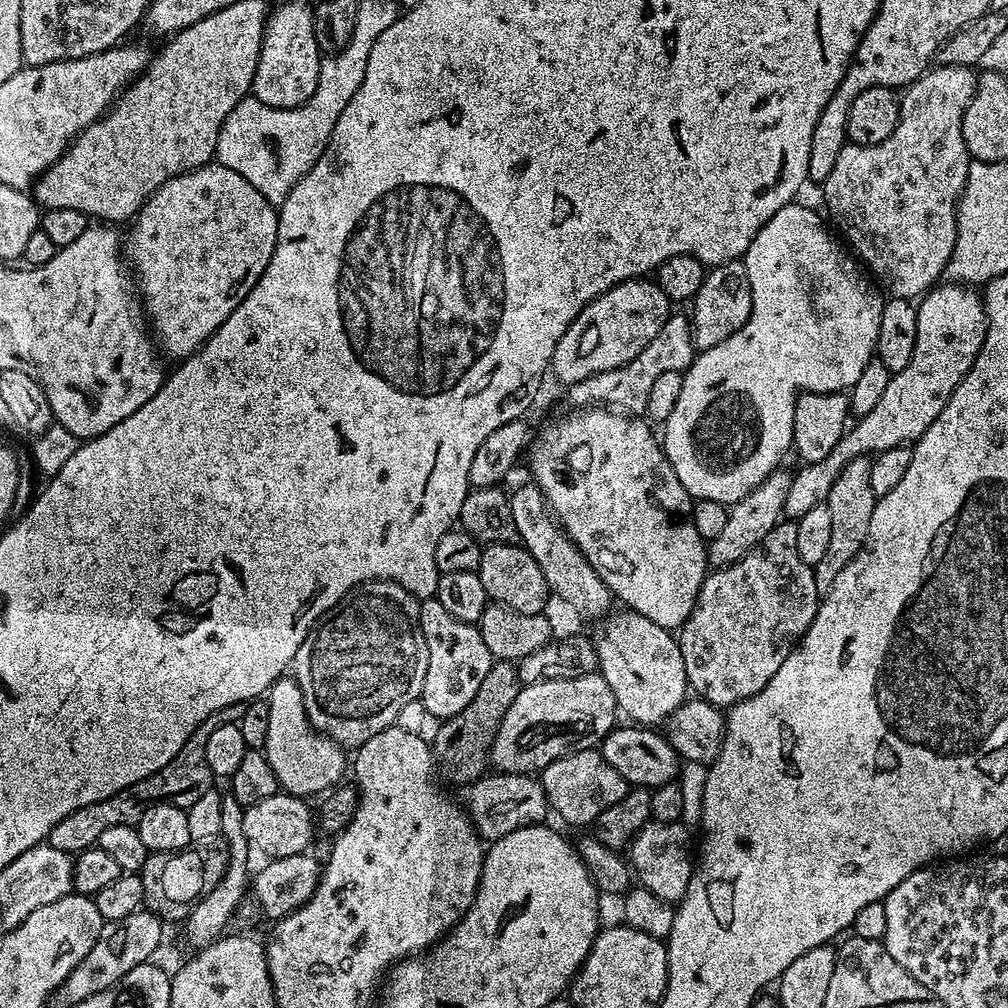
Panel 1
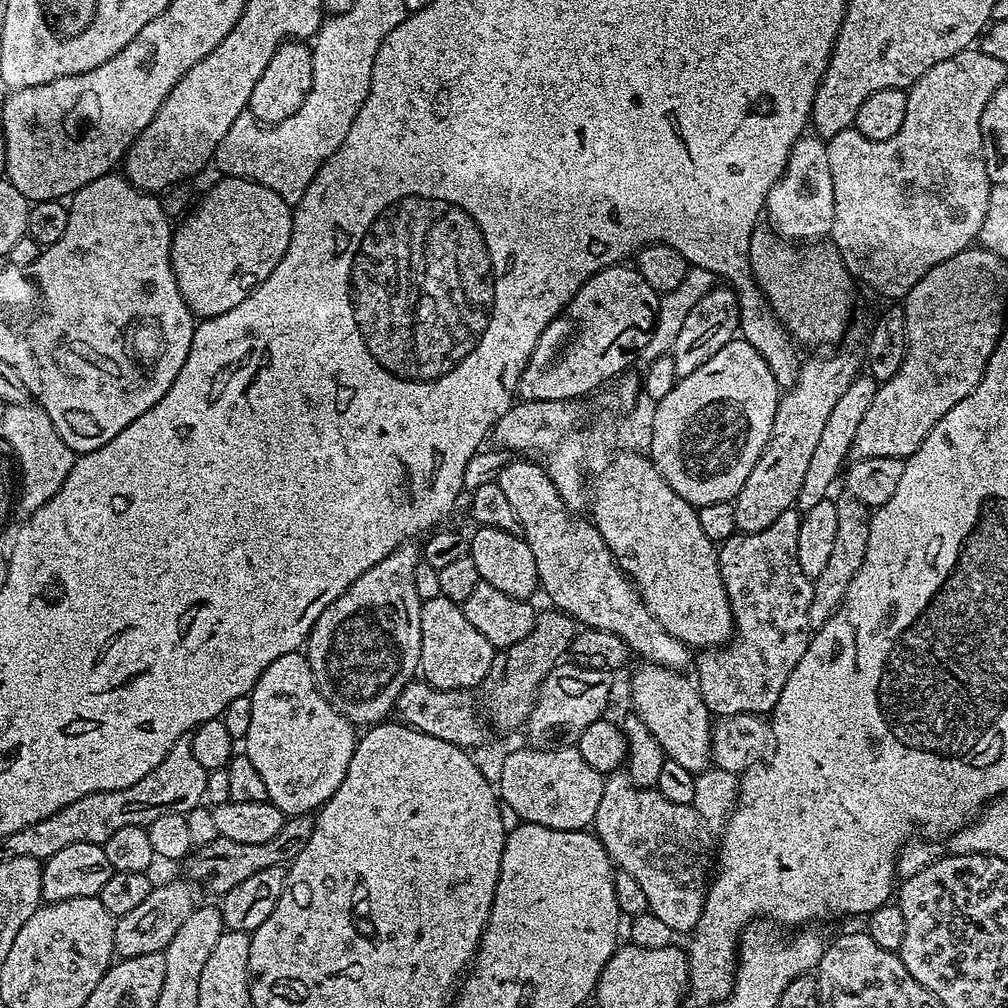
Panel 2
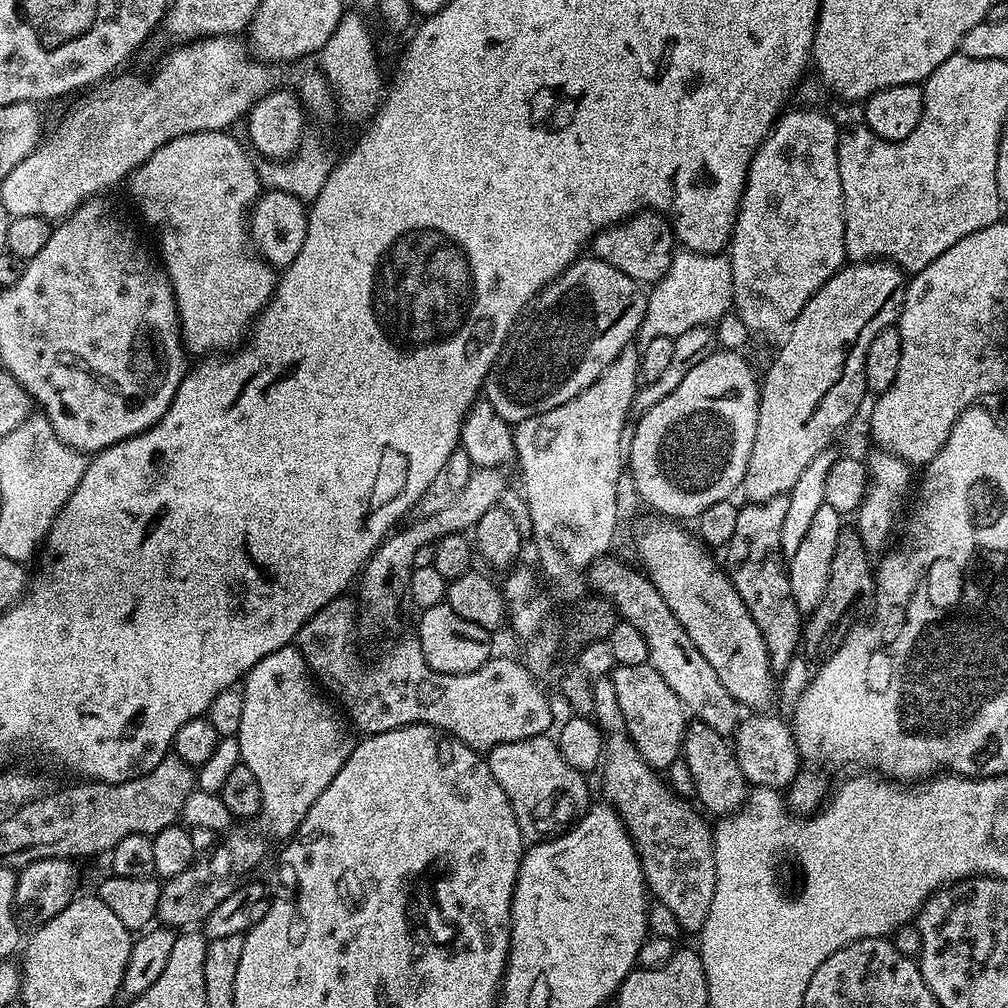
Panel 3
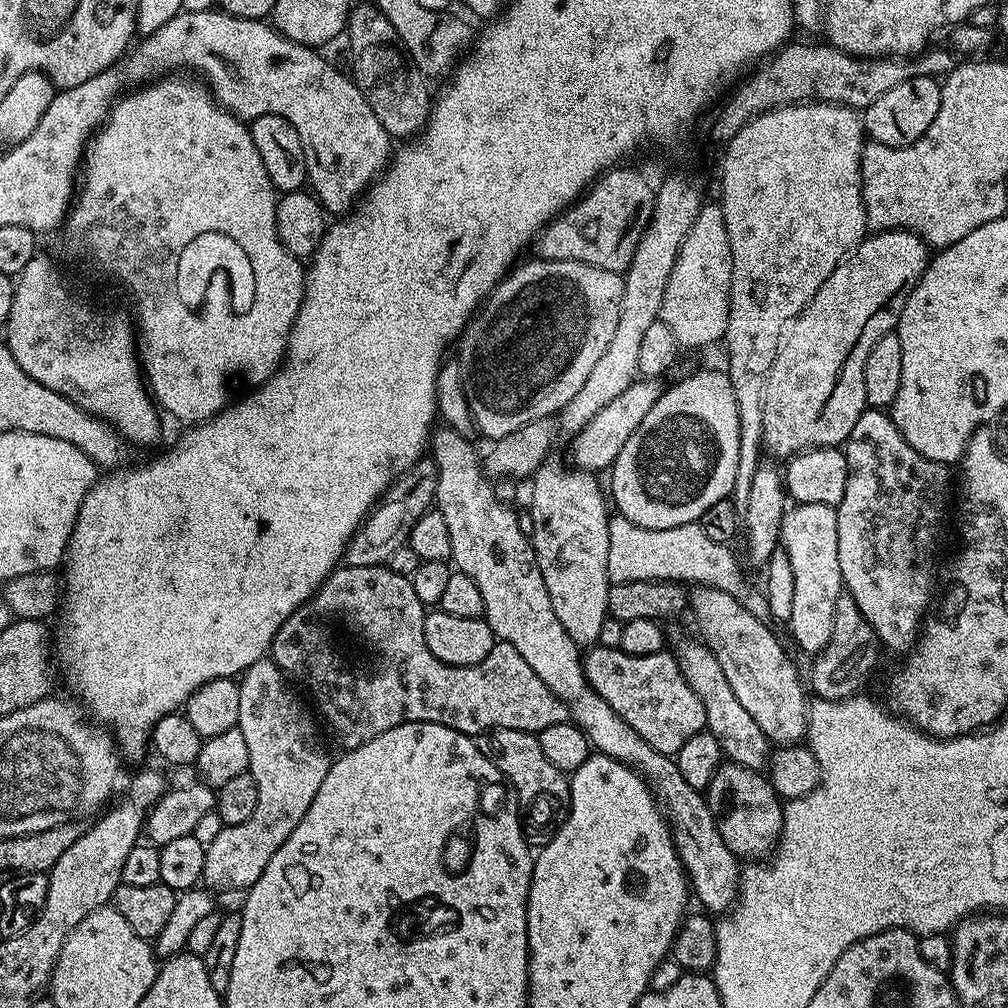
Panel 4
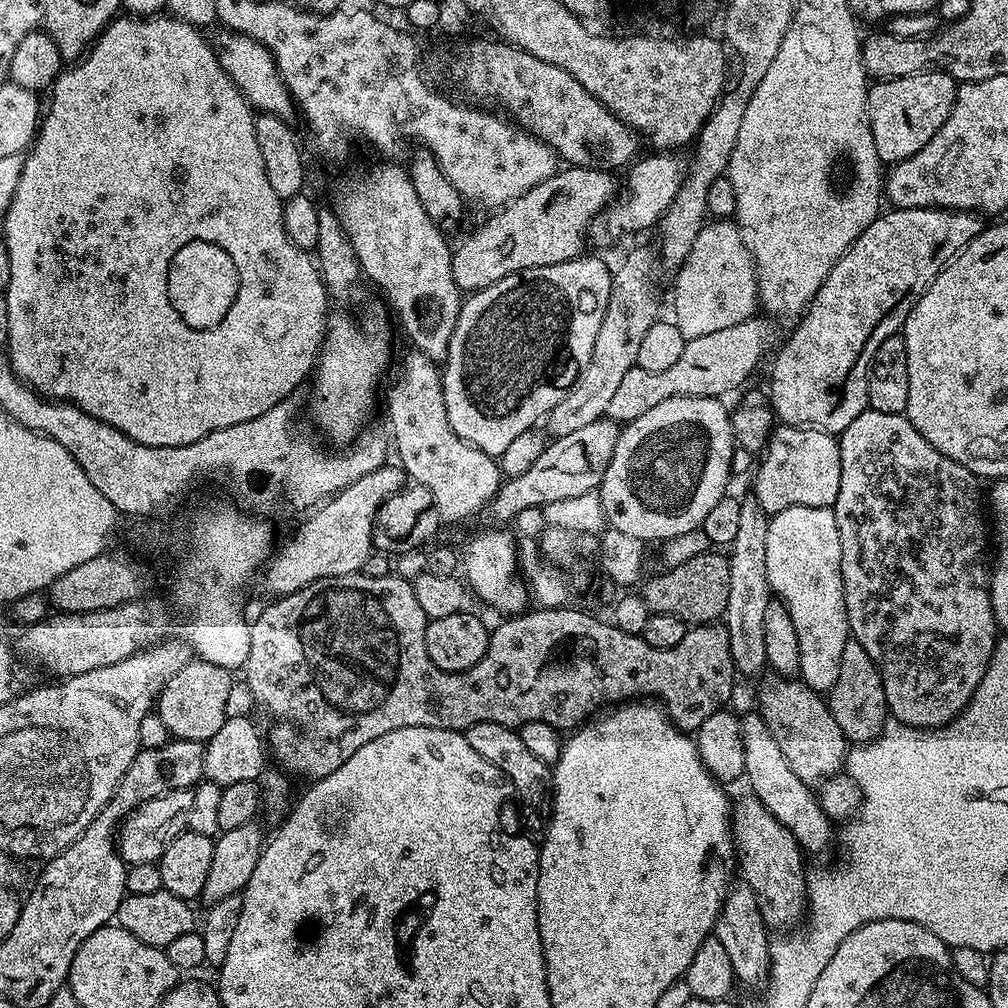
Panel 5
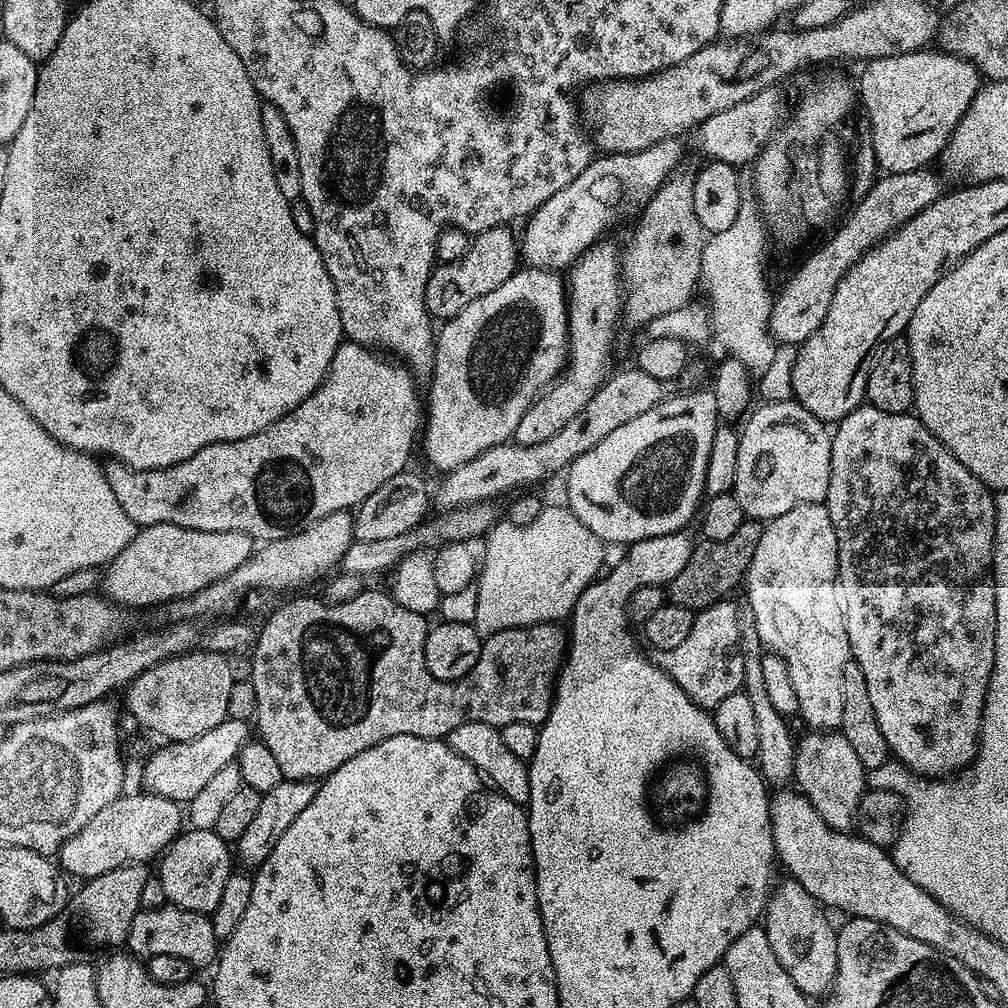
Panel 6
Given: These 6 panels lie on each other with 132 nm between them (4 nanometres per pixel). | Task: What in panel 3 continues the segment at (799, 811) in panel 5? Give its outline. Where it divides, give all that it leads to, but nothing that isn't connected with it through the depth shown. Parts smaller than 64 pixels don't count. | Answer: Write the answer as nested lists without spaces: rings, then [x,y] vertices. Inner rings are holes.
[[[601,558],[588,569],[586,580],[590,588],[596,591],[593,593],[600,598],[610,598],[616,607],[617,617],[623,623],[634,626],[638,634],[642,634],[648,647],[648,663],[654,670],[658,670],[658,674],[662,674],[666,686],[670,686],[670,690],[678,694],[685,709],[699,723],[710,726],[710,730],[722,737],[731,737],[742,719],[741,705],[736,703],[730,690],[722,686],[718,674],[714,674],[714,669],[710,667],[710,662],[706,662],[698,646],[690,642],[690,634],[682,630],[682,622],[674,618],[674,612],[666,606],[662,594],[658,594],[643,571],[635,567],[627,568],[622,561],[612,559]]]

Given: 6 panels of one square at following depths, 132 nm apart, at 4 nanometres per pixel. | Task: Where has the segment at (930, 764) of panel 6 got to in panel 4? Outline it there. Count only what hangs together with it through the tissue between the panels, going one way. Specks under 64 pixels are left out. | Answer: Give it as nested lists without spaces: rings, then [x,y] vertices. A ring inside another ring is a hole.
[[[865,410],[858,418],[858,422],[854,422],[854,430],[850,430],[842,451],[848,463],[846,494],[842,494],[842,502],[835,505],[835,510],[838,518],[838,566],[842,570],[844,587],[847,595],[854,598],[858,610],[862,610],[862,618],[866,618],[866,622],[870,622],[877,641],[883,647],[885,644],[892,652],[904,654],[916,643],[922,621],[929,611],[928,603],[932,600],[932,579],[936,576],[936,547],[940,544],[940,535],[943,534],[944,523],[948,520],[948,495],[954,492],[954,476],[952,480],[951,474],[948,473],[951,472],[949,465],[939,464],[918,454],[918,450],[914,450],[914,446],[910,446],[910,442],[906,442],[906,438],[902,438],[898,426],[894,426],[891,415],[884,410]]]

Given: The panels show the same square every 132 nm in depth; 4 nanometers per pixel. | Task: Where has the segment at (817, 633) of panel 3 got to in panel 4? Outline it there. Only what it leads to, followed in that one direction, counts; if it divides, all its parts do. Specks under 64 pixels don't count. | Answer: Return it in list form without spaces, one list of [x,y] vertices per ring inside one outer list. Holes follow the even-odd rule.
[[[841,594],[834,606],[834,630],[830,642],[826,642],[823,650],[815,653],[813,659],[816,661],[812,664],[811,691],[813,688],[816,691],[815,695],[822,700],[846,700],[857,695],[863,689],[860,687],[867,682],[868,675],[876,668],[876,648],[878,649],[878,641],[870,622],[866,622],[866,618],[862,618],[862,610],[858,610],[852,596]]]

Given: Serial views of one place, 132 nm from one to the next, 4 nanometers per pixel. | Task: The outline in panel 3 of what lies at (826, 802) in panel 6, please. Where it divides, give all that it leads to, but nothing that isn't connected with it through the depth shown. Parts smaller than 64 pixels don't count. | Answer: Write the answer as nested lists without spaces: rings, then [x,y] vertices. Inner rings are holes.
[[[648,514],[648,517],[636,528],[636,556],[641,564],[639,567],[648,577],[648,581],[656,587],[658,594],[662,594],[666,606],[674,612],[674,618],[682,622],[682,630],[690,634],[690,642],[698,646],[702,658],[710,662],[714,674],[718,674],[722,686],[730,690],[736,703],[748,710],[767,709],[764,707],[771,702],[772,691],[775,690],[776,684],[772,681],[774,673],[768,661],[766,642],[754,618],[750,618],[750,610],[746,610],[746,602],[738,598],[738,590],[734,590],[721,561],[717,557],[715,560],[712,557],[715,555],[701,544],[689,529],[688,533],[684,528],[687,527],[675,519],[665,518],[659,514]]]

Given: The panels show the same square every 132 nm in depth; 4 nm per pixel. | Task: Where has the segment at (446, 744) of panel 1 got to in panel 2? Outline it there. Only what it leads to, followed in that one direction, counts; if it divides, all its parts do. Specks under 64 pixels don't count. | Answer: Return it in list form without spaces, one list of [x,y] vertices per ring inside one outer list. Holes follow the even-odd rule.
[[[547,611],[537,615],[534,630],[530,630],[522,642],[514,642],[514,646],[497,651],[494,662],[490,662],[490,671],[478,689],[478,700],[486,713],[487,723],[500,732],[512,732],[527,725],[536,698],[540,695],[540,683],[552,668],[565,659],[572,647],[572,640],[578,631],[576,621],[567,612]]]

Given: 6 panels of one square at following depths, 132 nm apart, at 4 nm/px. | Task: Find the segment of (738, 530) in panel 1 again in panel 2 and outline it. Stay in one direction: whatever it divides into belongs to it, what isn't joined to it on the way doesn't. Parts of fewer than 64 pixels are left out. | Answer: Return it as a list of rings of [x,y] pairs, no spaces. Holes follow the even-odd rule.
[[[836,352],[833,356],[812,356],[803,361],[800,365],[798,382],[787,389],[781,395],[780,405],[774,414],[774,426],[772,427],[772,436],[768,440],[768,445],[762,450],[754,470],[750,470],[750,478],[742,486],[742,490],[736,495],[734,501],[734,522],[737,529],[742,532],[757,532],[766,530],[770,522],[775,522],[782,513],[794,507],[798,498],[798,490],[802,490],[802,478],[810,466],[810,457],[814,454],[818,442],[822,435],[822,430],[826,427],[826,418],[830,418],[830,410],[842,398],[842,393],[846,386],[858,375],[856,368],[858,356],[852,352]]]

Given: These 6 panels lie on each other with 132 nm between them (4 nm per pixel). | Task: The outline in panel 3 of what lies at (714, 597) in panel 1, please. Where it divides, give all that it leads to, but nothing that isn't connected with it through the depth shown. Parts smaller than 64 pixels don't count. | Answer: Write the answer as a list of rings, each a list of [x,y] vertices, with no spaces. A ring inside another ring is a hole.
[[[787,495],[770,498],[761,504],[745,503],[740,508],[738,522],[728,547],[723,549],[722,552],[723,567],[727,571],[734,590],[738,590],[738,598],[742,598],[742,602],[746,602],[746,610],[750,610],[750,618],[754,618],[754,622],[766,642],[768,661],[773,673],[776,674],[786,671],[791,666],[792,659],[795,658],[796,652],[798,656],[798,649],[802,644],[802,614],[794,602],[794,594],[790,590],[790,578],[788,577],[786,561],[784,555],[780,552],[782,525],[788,513],[789,503],[790,498]]]

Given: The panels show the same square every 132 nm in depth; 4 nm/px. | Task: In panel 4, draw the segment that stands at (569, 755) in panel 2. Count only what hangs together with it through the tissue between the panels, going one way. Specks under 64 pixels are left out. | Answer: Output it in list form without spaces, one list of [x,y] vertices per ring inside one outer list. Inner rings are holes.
[[[493,728],[475,737],[478,750],[502,770],[505,781],[516,794],[518,811],[522,821],[524,835],[533,845],[543,846],[552,839],[567,818],[572,806],[572,785],[569,777],[542,754],[539,735],[510,730],[509,728]]]

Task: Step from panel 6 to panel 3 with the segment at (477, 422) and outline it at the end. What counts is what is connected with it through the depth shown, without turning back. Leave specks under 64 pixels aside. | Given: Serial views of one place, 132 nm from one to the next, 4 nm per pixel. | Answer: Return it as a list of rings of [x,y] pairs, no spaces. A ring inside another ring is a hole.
[[[577,258],[559,278],[551,280],[532,299],[484,379],[483,399],[494,406],[496,413],[510,425],[521,424],[534,414],[554,410],[554,406],[562,406],[586,390],[600,377],[602,370],[606,370],[606,366],[610,366],[610,362],[614,362],[614,358],[618,358],[618,354],[637,339],[647,308],[645,289],[606,262],[584,259]]]

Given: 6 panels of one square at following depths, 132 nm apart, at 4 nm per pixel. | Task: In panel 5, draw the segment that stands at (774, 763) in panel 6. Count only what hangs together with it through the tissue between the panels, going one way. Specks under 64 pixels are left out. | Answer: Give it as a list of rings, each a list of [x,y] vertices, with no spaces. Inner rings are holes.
[[[748,494],[740,500],[742,515],[734,542],[727,553],[730,566],[730,598],[726,598],[726,610],[722,617],[724,629],[728,631],[728,649],[732,664],[742,677],[759,677],[765,671],[766,658],[766,606],[773,599],[772,587],[766,578],[766,530],[769,513],[762,510],[755,495]]]

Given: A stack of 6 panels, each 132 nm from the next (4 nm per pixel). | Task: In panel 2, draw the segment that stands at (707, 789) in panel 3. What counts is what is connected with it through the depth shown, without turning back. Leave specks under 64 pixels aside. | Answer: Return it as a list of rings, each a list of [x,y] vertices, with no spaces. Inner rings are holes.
[[[647,662],[632,676],[631,711],[658,738],[665,757],[681,766],[686,766],[694,774],[709,767],[712,751],[711,737],[713,717],[708,707],[702,702],[700,691],[691,679],[684,677],[683,671],[675,668],[663,668],[660,664]]]

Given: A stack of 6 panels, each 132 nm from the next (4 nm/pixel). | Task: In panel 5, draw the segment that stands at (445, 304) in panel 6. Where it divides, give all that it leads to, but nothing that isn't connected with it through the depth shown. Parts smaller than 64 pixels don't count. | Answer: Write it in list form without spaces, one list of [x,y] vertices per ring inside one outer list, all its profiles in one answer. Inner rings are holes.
[[[571,166],[557,171],[555,176],[546,178],[546,182],[538,182],[526,194],[522,194],[511,204],[493,211],[492,218],[485,222],[477,232],[472,232],[459,245],[455,245],[452,253],[452,273],[454,282],[460,287],[461,293],[471,294],[483,292],[485,288],[494,286],[494,282],[502,282],[515,272],[530,270],[538,266],[554,266],[558,262],[575,260],[585,251],[584,231],[589,231],[590,225],[599,217],[618,192],[618,180],[611,171],[603,168],[574,168]]]

